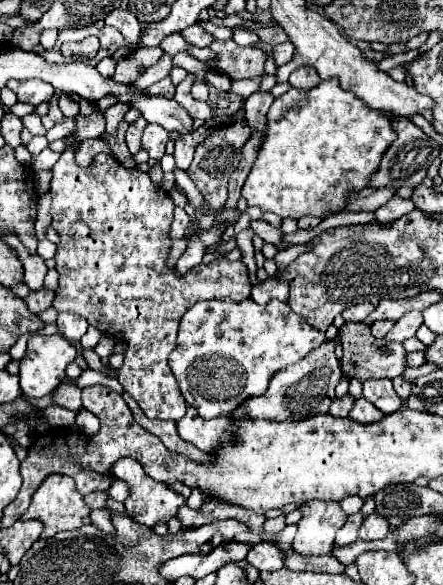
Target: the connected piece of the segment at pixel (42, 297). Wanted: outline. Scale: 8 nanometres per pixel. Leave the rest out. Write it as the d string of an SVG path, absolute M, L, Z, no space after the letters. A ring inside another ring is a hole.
M39 288L39 290L31 290L27 296L25 296L25 304L27 308L33 312L33 314L39 314L43 310L47 310L51 304L53 304L53 298L55 294L47 288Z

